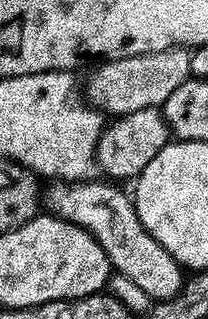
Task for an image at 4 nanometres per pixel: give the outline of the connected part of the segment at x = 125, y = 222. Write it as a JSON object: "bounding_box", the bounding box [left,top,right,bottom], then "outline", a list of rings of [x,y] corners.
{"bounding_box":[43,179,186,302],"outline":[[[105,179],[87,181],[53,181],[50,189],[43,193],[43,205],[52,216],[62,217],[71,225],[88,231],[103,247],[110,266],[116,272],[127,275],[143,291],[147,291],[150,302],[171,299],[185,284],[186,274],[181,264],[174,259],[139,223],[139,215],[133,206],[133,198],[116,184]]]}

